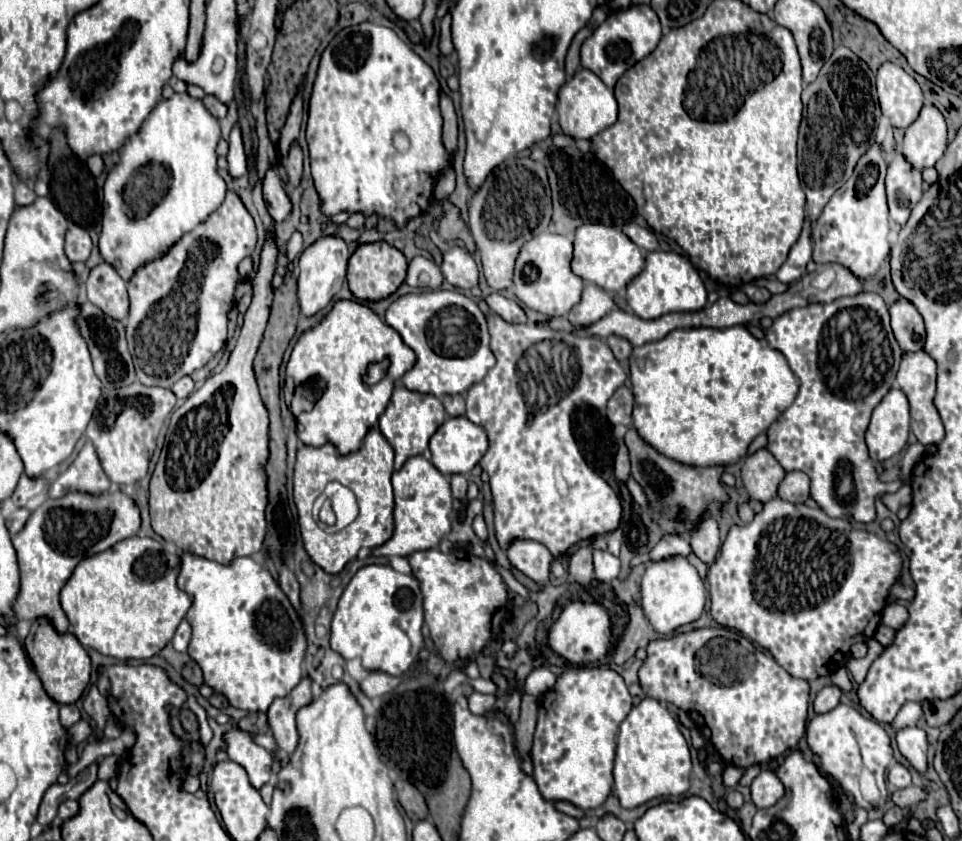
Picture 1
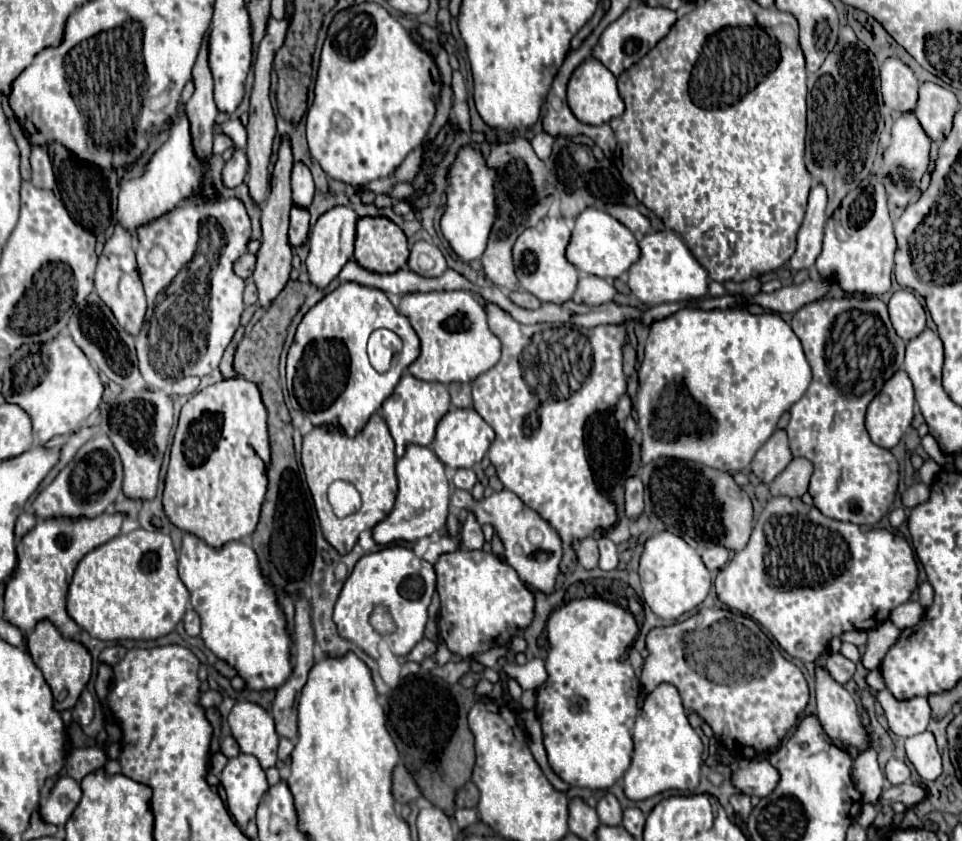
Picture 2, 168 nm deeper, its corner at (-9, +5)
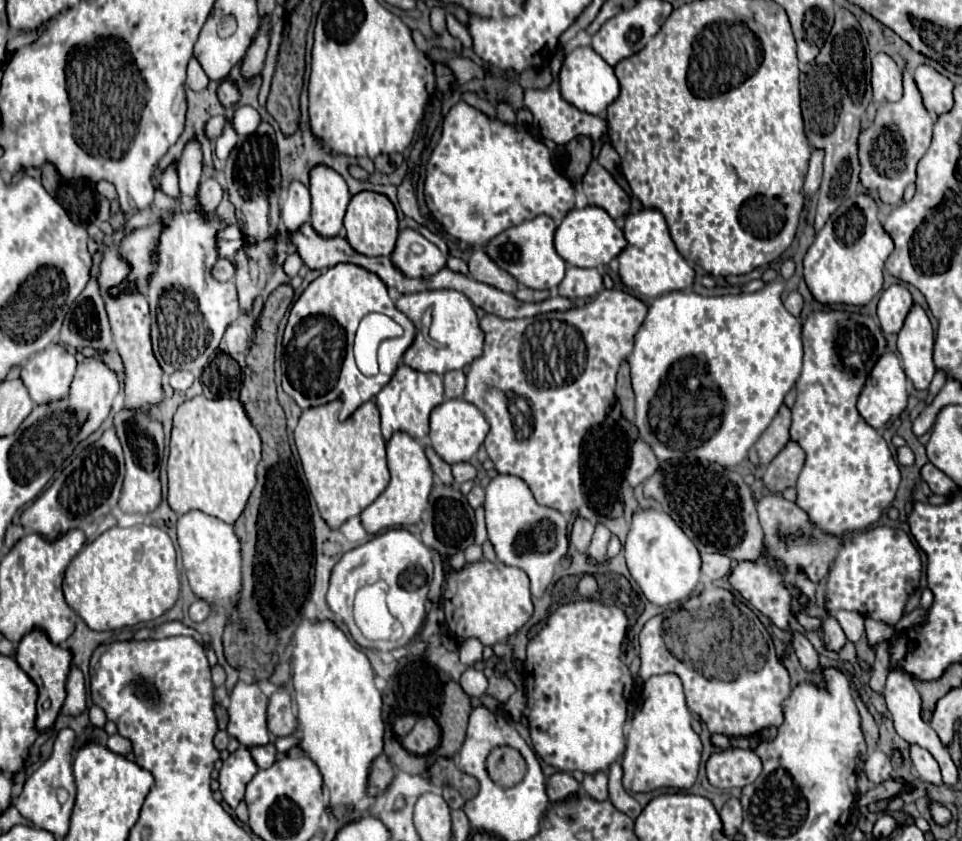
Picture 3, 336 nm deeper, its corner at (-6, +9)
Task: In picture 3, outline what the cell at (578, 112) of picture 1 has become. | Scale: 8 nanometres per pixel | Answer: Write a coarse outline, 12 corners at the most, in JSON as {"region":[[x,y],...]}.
{"region":[[591,47],[567,53],[567,103],[603,115],[619,97],[613,67]]}

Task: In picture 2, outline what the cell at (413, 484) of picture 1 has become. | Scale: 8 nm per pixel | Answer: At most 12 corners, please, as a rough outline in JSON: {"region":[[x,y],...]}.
{"region":[[408,445],[378,545],[444,529],[450,483],[436,453]]}

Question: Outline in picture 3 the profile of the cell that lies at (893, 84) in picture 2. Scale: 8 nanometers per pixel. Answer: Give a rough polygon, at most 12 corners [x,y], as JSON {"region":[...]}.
{"region":[[889,55],[873,57],[877,103],[903,97],[903,73]]}

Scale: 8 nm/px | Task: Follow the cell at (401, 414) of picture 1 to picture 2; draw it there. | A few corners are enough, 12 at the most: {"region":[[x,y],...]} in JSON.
{"region":[[406,373],[384,401],[396,443],[430,445],[450,409],[442,383]]}

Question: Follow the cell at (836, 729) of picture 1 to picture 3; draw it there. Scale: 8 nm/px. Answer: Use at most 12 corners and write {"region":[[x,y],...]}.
{"region":[[793,633],[793,647],[809,673],[819,669],[819,653],[805,635]]}

